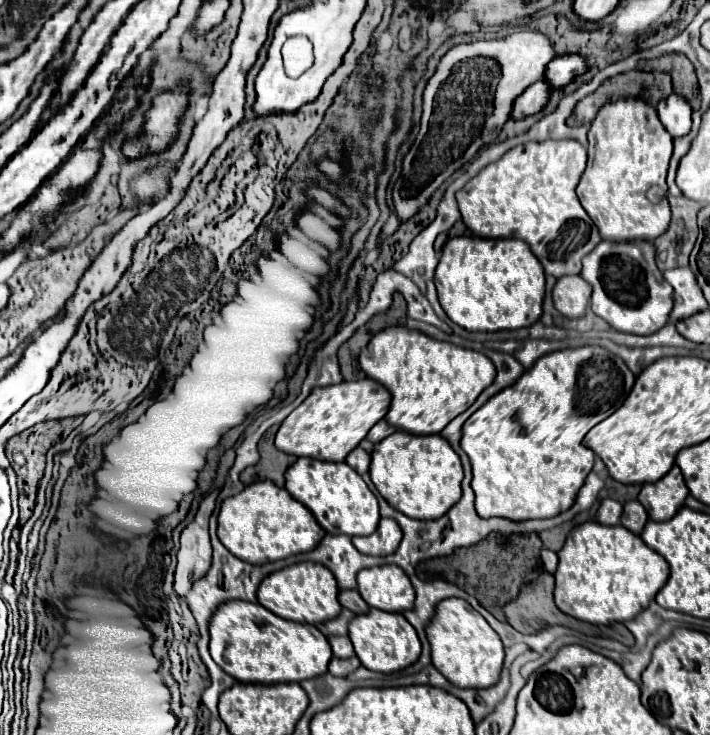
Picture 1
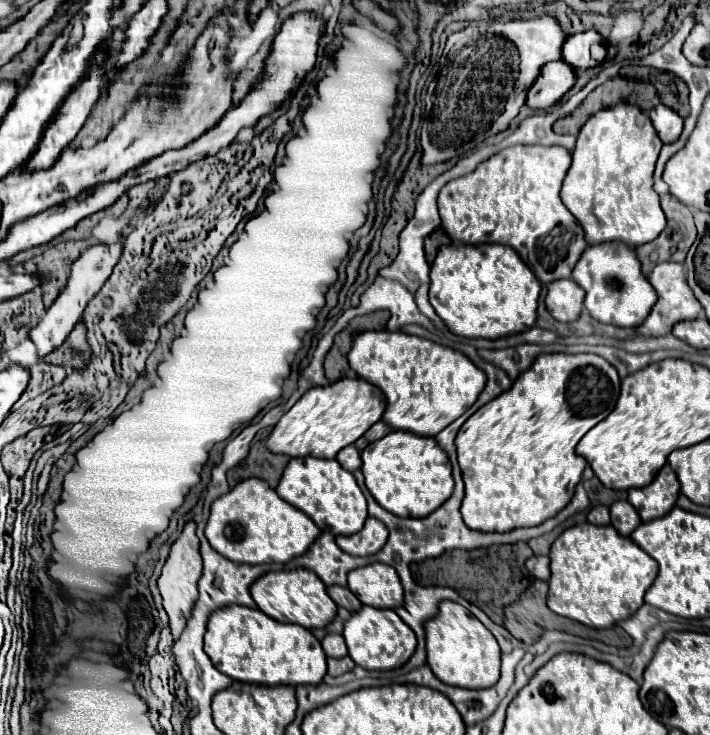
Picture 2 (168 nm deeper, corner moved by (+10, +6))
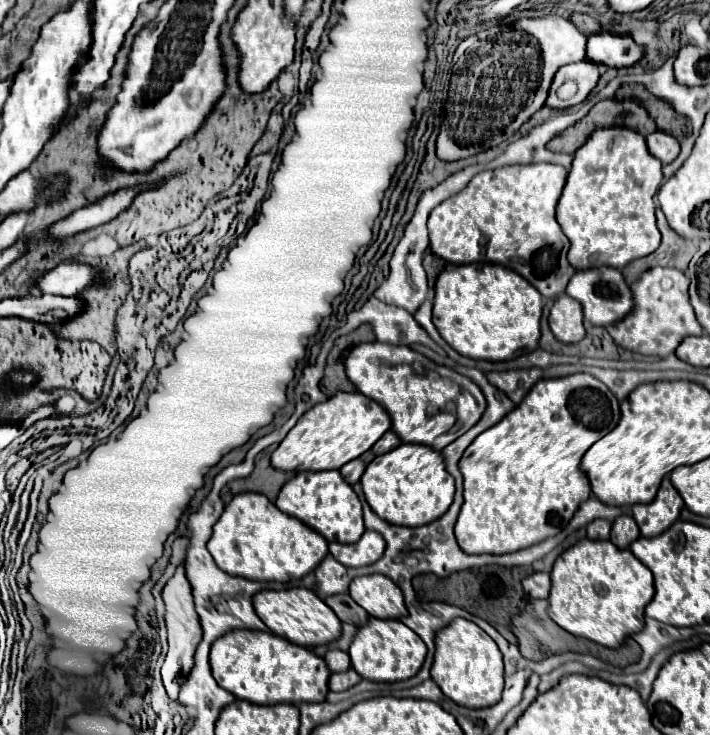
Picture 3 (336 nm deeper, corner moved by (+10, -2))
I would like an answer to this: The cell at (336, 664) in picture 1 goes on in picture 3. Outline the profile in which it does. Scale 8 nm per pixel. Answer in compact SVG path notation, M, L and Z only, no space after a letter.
M348 670L348 672L338 672L338 674L332 674L330 676L330 690L332 692L342 692L342 690L348 690L352 686L356 686L362 678L354 672L354 670Z

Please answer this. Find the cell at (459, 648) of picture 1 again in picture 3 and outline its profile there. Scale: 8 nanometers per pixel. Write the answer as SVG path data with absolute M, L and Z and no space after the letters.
M456 618L436 634L432 680L440 690L466 708L488 708L500 702L504 690L504 664L496 642L474 622Z

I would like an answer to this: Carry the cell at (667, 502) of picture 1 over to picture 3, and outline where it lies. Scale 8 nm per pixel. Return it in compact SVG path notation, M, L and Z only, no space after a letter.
M664 478L656 498L650 504L634 504L632 516L640 526L642 536L652 538L658 536L660 532L666 532L678 520L682 508L684 508L682 496L672 486L670 478Z

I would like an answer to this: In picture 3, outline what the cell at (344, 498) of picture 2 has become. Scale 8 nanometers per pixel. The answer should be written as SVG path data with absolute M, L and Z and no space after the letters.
M338 470L326 472L300 472L296 478L288 480L278 494L276 506L288 514L310 526L312 530L320 532L328 542L340 544L354 544L364 534L364 520L362 520L362 504L352 490L344 482Z

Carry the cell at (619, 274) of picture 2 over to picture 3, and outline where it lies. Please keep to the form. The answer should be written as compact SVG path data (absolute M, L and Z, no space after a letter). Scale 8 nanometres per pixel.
M592 268L592 270L578 270L570 278L566 290L570 298L578 300L584 310L584 320L588 320L594 326L608 326L612 322L618 322L632 310L632 294L630 288L626 286L622 274L614 268Z

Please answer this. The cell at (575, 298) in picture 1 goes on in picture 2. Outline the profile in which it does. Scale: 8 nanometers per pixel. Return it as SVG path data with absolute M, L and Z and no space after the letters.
M556 280L548 284L548 294L546 294L546 306L548 312L558 320L558 322L574 322L580 316L584 302L584 290L572 280Z

